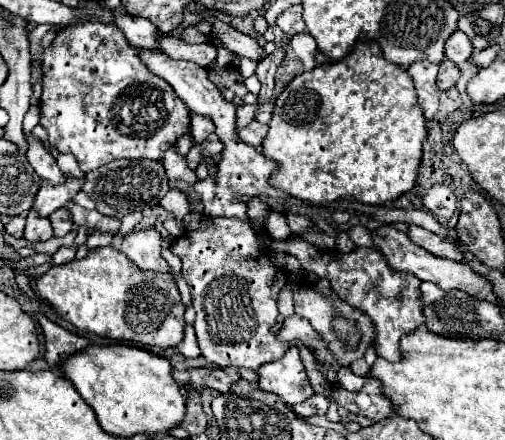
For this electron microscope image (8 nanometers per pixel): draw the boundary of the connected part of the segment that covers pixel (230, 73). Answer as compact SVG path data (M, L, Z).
M212 61L212 65L208 65L208 77L212 79L212 83L224 91L230 89L234 91L238 97L244 97L248 93L246 85L244 85L244 77L242 73L234 67L234 65L226 65L226 67L218 67L216 61Z

